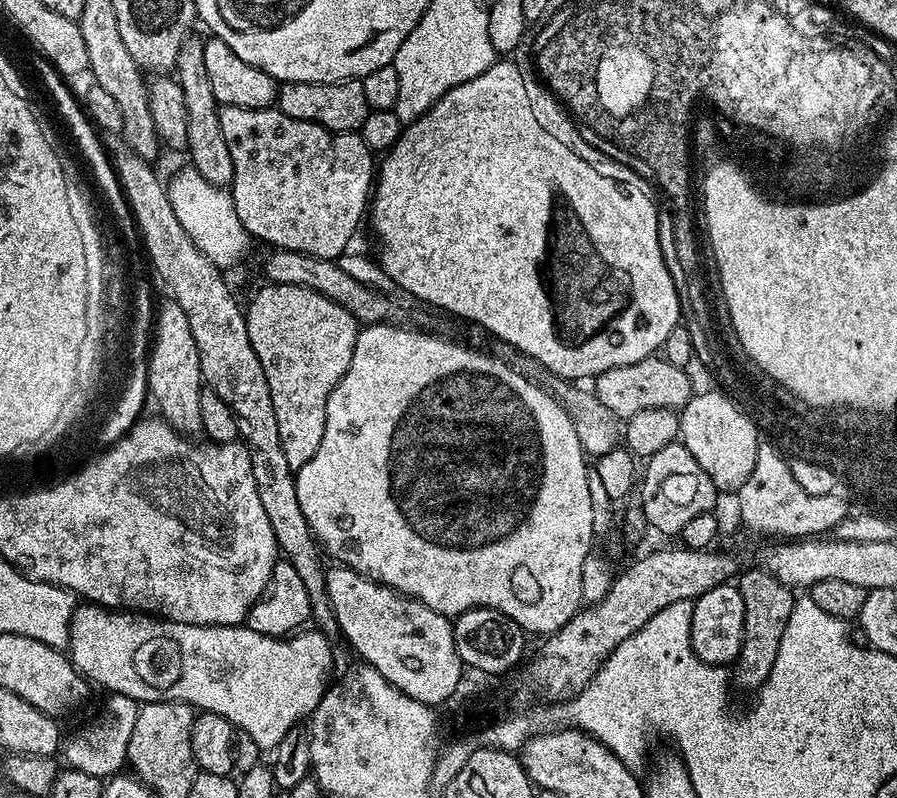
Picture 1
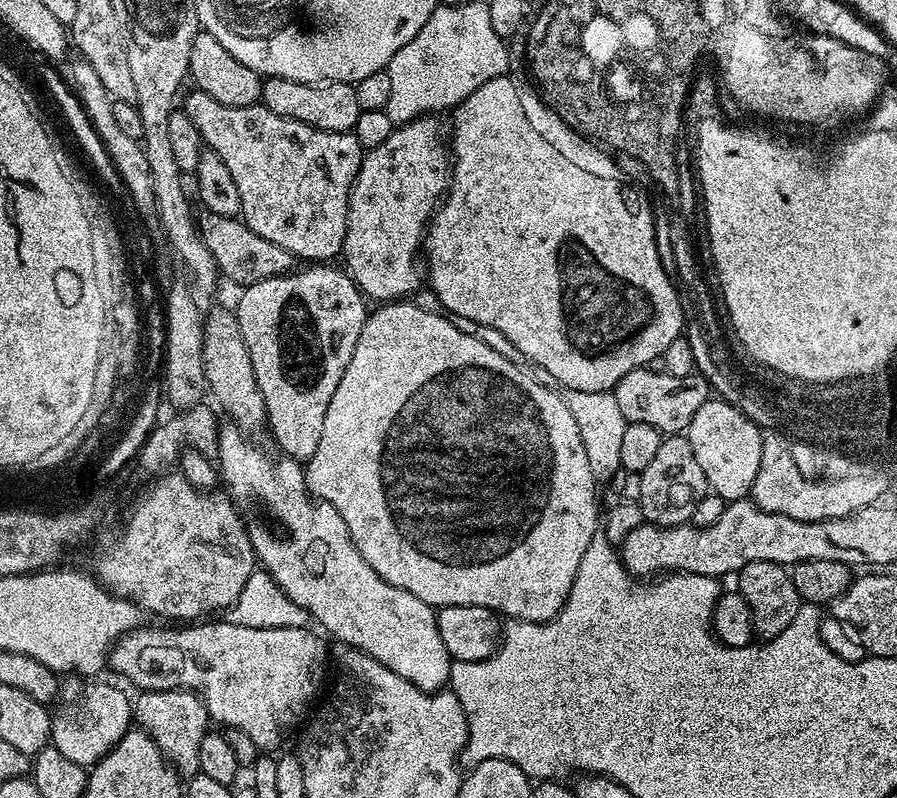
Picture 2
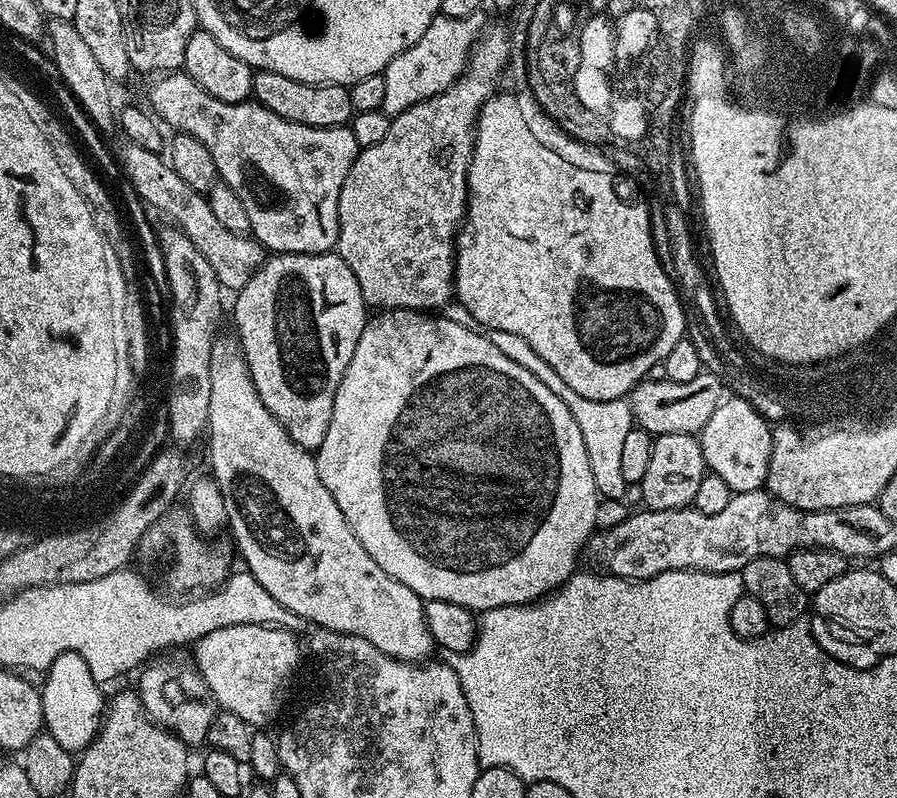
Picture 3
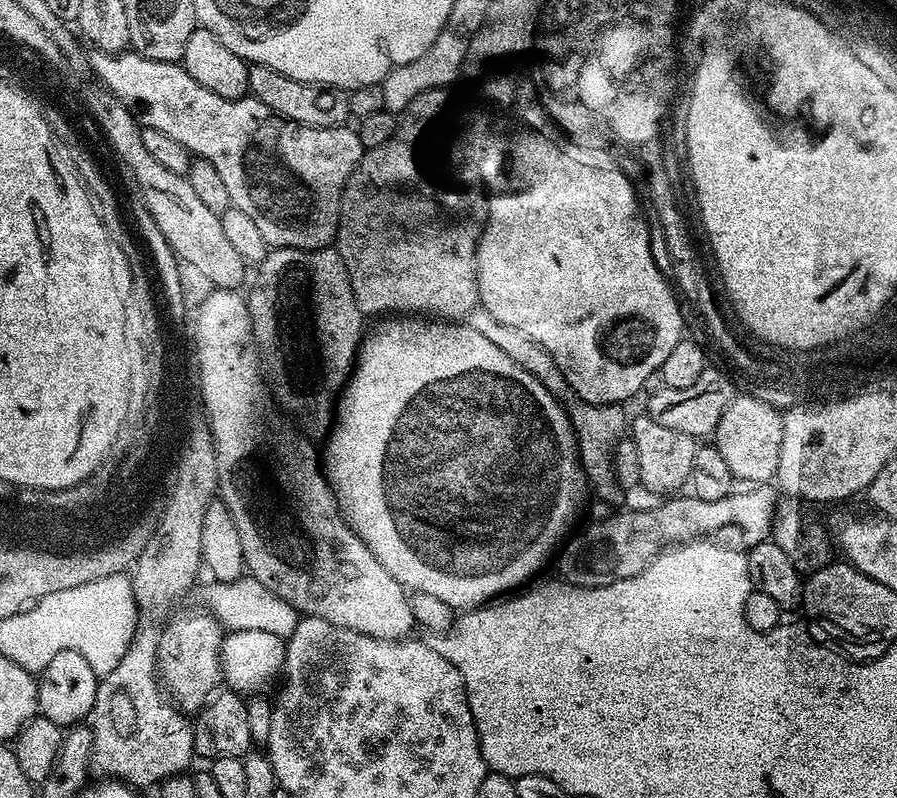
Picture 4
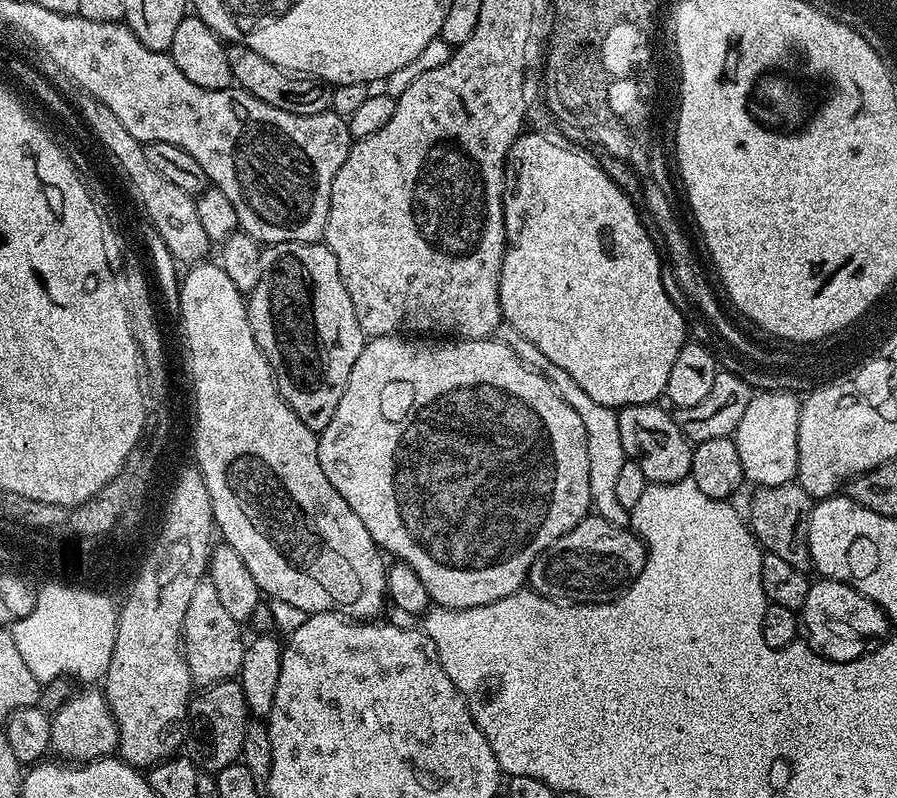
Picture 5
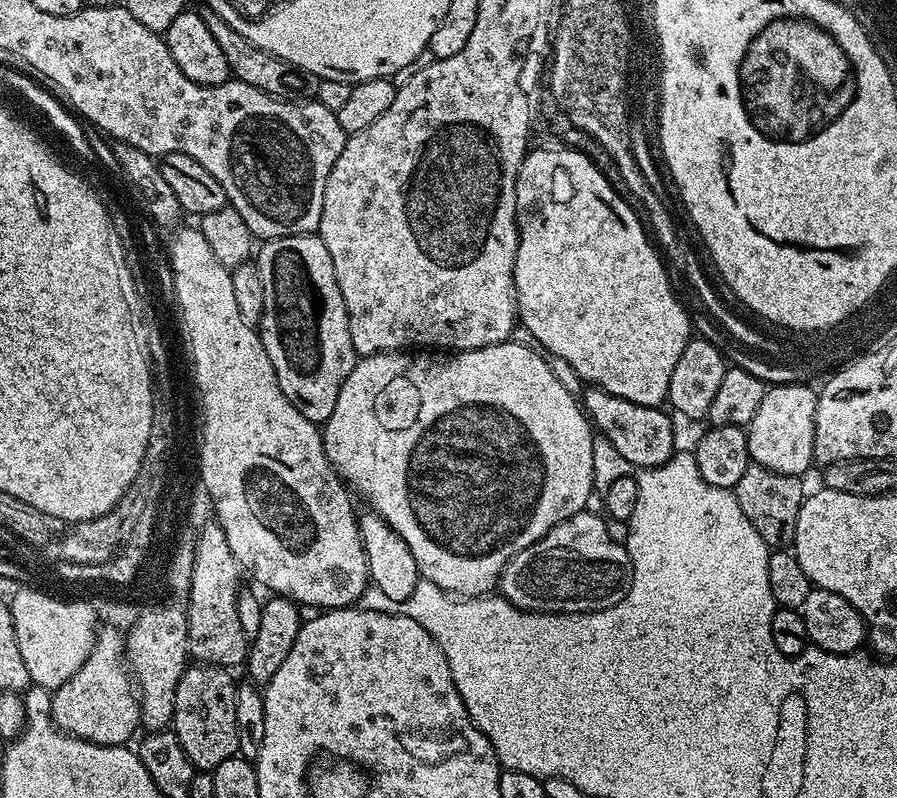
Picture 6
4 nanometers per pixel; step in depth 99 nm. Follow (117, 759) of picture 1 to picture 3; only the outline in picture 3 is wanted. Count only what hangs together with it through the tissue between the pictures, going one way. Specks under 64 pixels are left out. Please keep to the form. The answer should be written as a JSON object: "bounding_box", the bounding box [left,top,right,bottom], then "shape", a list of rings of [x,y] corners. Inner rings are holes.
{"bounding_box":[41,652,106,752],"shape":[[[63,652],[46,670],[46,680],[41,685],[43,718],[47,735],[54,738],[64,749],[81,752],[91,744],[99,732],[106,708],[103,689],[94,679],[85,662],[77,652]]]}

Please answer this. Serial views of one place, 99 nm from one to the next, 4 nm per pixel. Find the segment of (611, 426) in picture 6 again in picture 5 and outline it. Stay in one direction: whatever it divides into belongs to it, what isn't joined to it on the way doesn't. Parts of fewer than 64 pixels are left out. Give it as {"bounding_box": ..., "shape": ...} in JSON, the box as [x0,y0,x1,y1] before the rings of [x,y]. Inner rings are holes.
{"bounding_box":[619,404,693,484],"shape":[[[632,404],[619,409],[619,437],[625,455],[636,459],[649,483],[673,484],[691,475],[693,447],[675,417],[660,407],[658,404]]]}

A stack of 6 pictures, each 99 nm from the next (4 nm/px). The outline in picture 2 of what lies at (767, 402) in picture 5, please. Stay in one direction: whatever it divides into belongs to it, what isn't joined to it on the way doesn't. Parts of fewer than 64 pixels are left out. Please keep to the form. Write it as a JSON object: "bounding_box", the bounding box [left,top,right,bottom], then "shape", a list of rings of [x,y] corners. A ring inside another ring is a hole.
{"bounding_box":[686,398,764,502],"shape":[[[710,398],[694,414],[686,437],[694,456],[698,460],[705,481],[715,495],[725,502],[743,500],[758,478],[758,466],[762,463],[764,432],[750,417],[721,398]]]}

